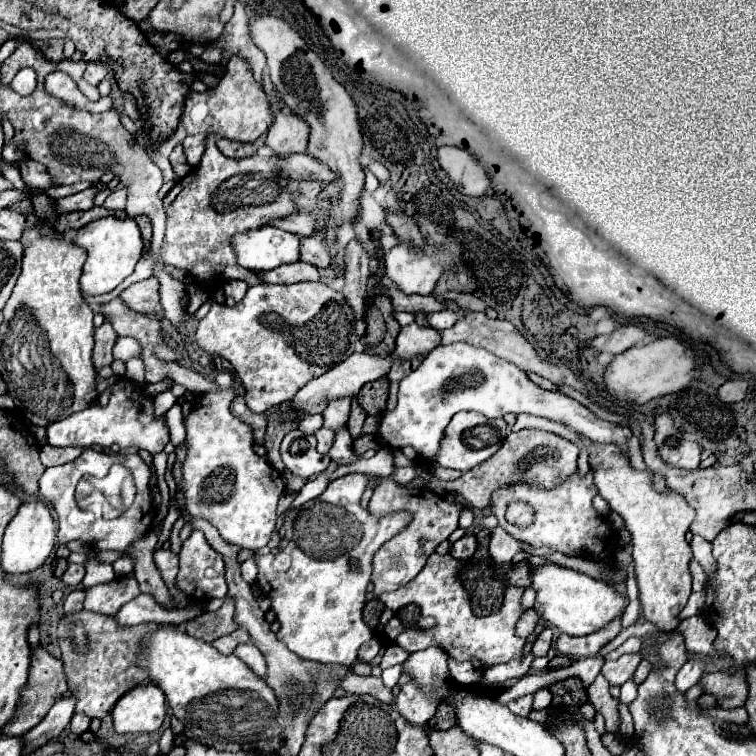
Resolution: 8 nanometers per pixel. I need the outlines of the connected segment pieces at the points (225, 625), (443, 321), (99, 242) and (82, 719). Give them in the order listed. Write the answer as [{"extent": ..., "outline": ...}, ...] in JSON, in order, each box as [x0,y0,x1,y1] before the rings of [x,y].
[{"extent":[185,596,237,642],"outline":[[[227,596],[217,612],[205,612],[203,616],[187,622],[185,632],[203,642],[213,642],[225,634],[231,634],[237,628],[233,612],[235,612],[235,600]]]},{"extent":[427,310,464,330],"outline":[[[444,310],[429,314],[427,316],[427,320],[432,327],[438,330],[444,330],[451,328],[455,322],[457,322],[457,320],[459,320],[459,318],[464,315],[464,313],[464,310],[461,312]]]},{"extent":[73,218,143,296],"outline":[[[101,218],[75,232],[73,242],[87,252],[81,274],[81,292],[89,296],[111,292],[127,276],[133,274],[133,266],[139,262],[143,252],[143,239],[139,226],[133,218]]]},{"extent":[69,714,91,736],"outline":[[[73,714],[71,722],[69,722],[69,728],[71,728],[73,734],[79,736],[79,734],[83,734],[83,732],[89,730],[89,722],[91,722],[89,716],[85,716],[85,714]]]}]

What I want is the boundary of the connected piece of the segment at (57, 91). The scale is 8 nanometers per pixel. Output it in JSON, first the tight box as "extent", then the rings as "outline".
{"extent":[45,72,111,112],"outline":[[[53,72],[45,78],[45,90],[49,96],[65,102],[67,106],[87,110],[87,112],[107,112],[111,110],[111,98],[101,98],[99,102],[89,102],[77,84],[65,72]]]}

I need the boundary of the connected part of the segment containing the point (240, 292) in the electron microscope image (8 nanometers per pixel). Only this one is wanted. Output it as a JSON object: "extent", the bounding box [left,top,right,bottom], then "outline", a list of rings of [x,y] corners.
{"extent":[224,280,249,301],"outline":[[[229,280],[224,283],[225,295],[232,296],[236,301],[240,301],[246,294],[249,285],[243,280]]]}

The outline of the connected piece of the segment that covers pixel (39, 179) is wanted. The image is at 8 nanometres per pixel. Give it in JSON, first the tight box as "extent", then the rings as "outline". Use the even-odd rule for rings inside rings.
{"extent":[15,160,55,188],"outline":[[[17,160],[15,162],[21,174],[21,180],[29,186],[29,188],[49,188],[55,186],[53,180],[49,178],[45,166],[33,162],[33,160]]]}

